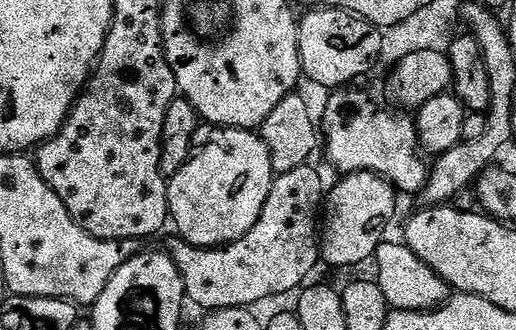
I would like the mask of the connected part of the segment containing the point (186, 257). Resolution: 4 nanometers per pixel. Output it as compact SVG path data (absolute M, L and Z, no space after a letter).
M303 165L273 180L258 223L242 239L215 249L203 249L183 239L166 245L182 275L184 292L191 304L193 301L201 305L204 311L248 309L283 293L295 294L309 280L307 277L322 261L318 218L326 197L326 184L314 166Z

